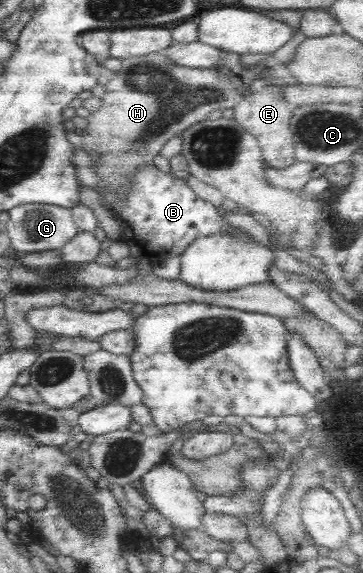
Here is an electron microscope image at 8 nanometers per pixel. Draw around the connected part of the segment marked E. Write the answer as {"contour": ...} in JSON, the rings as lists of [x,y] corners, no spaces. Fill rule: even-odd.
{"contour":[[[279,84],[266,85],[259,91],[250,91],[233,108],[232,118],[256,138],[267,168],[284,168],[296,161],[295,142],[289,121],[292,118],[293,109],[294,107],[282,98]]]}

